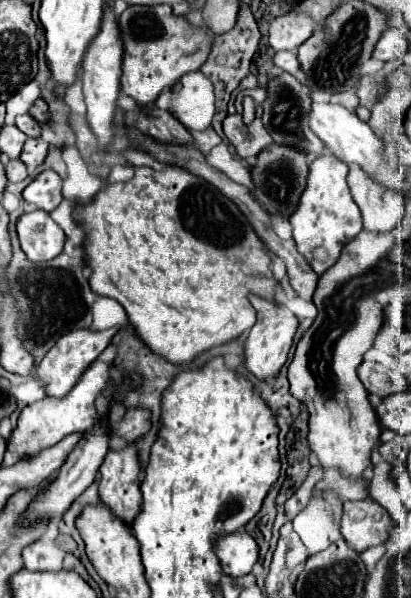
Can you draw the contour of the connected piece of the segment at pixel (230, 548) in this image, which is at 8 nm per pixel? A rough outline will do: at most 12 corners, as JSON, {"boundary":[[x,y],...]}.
{"boundary":[[240,530],[218,538],[224,574],[240,578],[258,562],[258,544]]}

